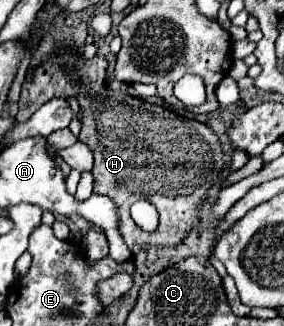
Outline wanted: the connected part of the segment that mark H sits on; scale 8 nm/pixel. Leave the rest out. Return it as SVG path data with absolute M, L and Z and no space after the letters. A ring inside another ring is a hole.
M70 47L56 51L56 55L52 53L26 75L16 123L28 121L44 105L44 99L76 97L82 109L78 141L86 143L94 153L94 193L106 195L118 205L118 229L128 249L138 253L138 249L148 247L172 247L196 225L204 195L214 183L214 175L220 175L224 169L218 137L208 125L178 117L170 109L136 99L126 91L106 91L106 67L100 67L100 59L104 57L84 59L84 55ZM202 165L214 165L216 171L202 169ZM138 199L154 203L160 213L160 225L152 233L142 231L130 221L130 205Z

